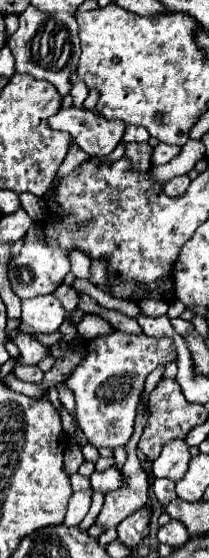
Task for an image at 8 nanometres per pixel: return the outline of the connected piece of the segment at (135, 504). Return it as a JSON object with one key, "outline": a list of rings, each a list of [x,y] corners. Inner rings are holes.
{"outline":[[[140,404],[134,436],[130,438],[126,446],[128,460],[122,468],[122,476],[134,476],[134,480],[124,480],[118,490],[112,490],[106,494],[106,502],[96,524],[102,524],[106,528],[118,526],[126,516],[130,516],[130,512],[136,512],[148,502],[148,478],[146,478],[146,472],[140,468],[140,460],[136,456],[136,442],[144,430],[146,420],[148,420],[148,410],[146,406]]]}

